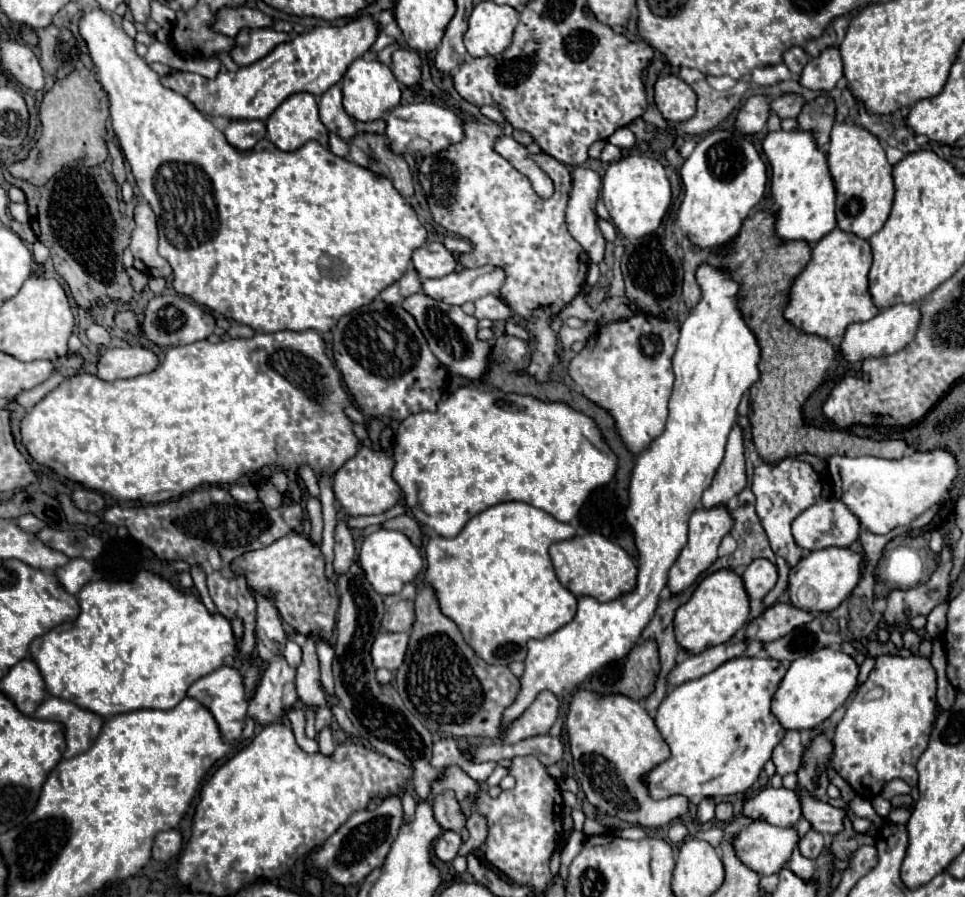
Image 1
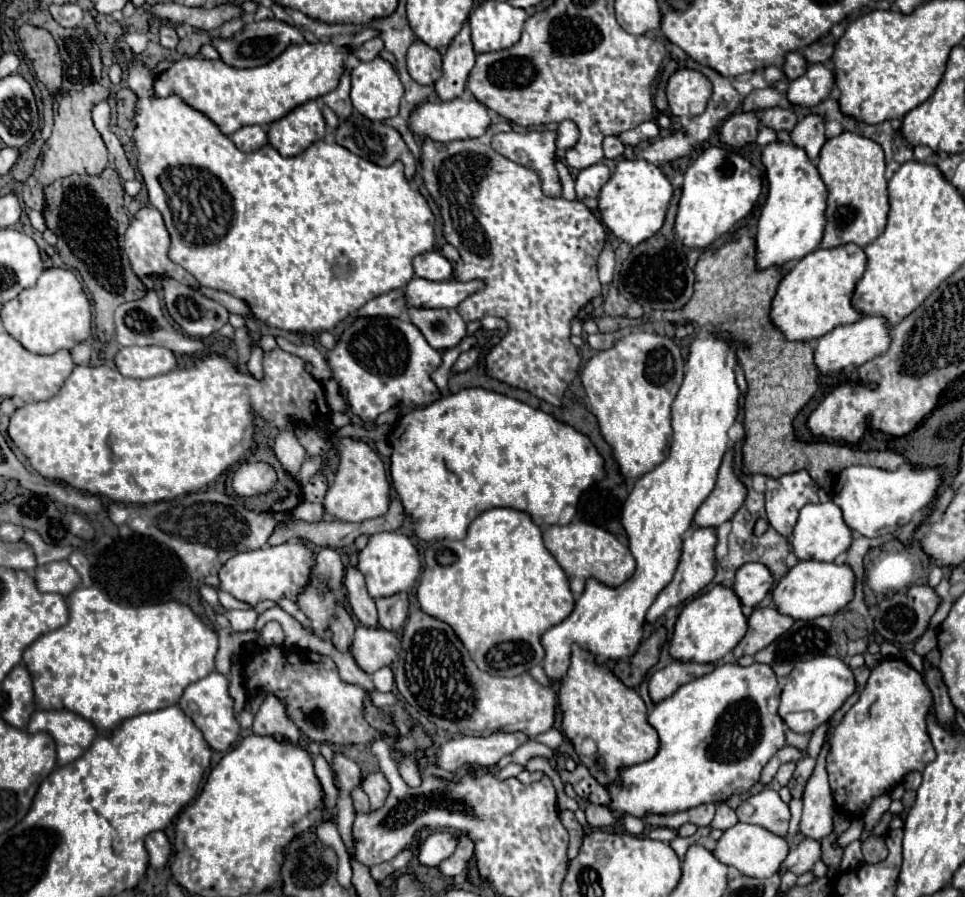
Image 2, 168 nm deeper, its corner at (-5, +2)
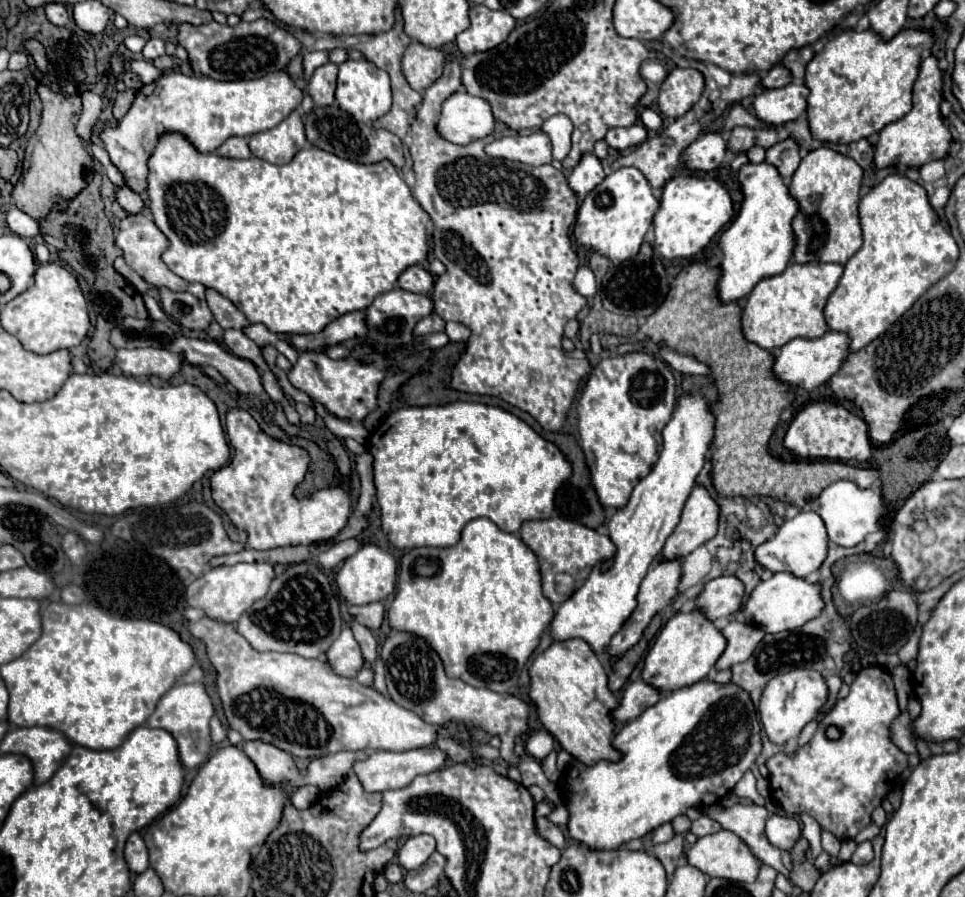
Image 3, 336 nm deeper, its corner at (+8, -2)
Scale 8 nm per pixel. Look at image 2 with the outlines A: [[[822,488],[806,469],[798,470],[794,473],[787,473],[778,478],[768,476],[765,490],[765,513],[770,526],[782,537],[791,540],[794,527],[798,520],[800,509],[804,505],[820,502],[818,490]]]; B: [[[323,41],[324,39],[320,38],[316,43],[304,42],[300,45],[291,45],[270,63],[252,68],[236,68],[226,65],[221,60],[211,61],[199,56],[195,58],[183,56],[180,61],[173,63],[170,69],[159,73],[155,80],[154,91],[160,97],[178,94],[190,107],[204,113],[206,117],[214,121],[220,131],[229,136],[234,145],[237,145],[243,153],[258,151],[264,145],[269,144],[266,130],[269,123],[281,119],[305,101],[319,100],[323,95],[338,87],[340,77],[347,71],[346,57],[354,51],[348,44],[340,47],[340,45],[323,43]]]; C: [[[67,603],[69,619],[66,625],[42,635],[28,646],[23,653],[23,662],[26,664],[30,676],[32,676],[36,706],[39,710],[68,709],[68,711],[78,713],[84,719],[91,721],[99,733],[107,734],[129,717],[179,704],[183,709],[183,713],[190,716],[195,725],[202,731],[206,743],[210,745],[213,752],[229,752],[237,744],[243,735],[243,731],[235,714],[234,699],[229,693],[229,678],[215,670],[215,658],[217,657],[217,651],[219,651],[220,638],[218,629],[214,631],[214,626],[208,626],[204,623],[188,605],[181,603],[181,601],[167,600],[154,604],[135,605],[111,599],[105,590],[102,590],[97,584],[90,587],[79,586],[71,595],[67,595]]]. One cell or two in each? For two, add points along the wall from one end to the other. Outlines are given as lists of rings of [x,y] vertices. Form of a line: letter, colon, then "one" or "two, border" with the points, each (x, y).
A: one
B: two, border (265, 127), (260, 124), (246, 124), (240, 126), (229, 136)
C: two, border (215, 670), (192, 682), (183, 691), (179, 703)

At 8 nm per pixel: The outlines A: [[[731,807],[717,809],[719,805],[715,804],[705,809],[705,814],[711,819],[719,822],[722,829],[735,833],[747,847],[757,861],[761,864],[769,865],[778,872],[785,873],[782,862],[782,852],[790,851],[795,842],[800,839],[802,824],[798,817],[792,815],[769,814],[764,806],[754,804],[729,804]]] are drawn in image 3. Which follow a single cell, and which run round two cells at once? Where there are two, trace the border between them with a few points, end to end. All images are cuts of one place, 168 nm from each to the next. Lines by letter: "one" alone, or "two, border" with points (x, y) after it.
A: two, border (770, 814), (764, 824), (764, 835), (781, 852)

